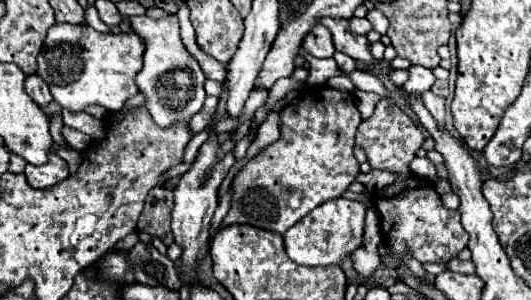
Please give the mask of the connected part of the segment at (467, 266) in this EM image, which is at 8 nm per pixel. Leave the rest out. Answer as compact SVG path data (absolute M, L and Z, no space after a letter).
M451 259L447 263L447 267L451 271L457 271L457 273L475 273L475 263L473 261L459 261L459 259Z

